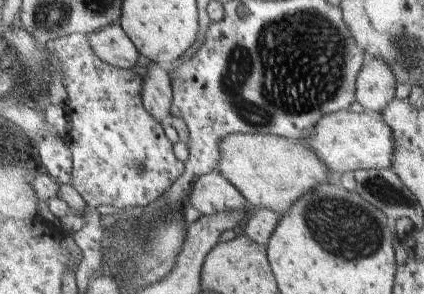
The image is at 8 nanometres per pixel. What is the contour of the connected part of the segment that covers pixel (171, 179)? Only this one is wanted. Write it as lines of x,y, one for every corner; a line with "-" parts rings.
74,33
54,39
47,48
61,61
63,84
68,95
64,107
71,124
67,139
68,148
73,156
72,186
91,207
110,216
118,216
125,208
147,206
155,202
166,190
177,186
184,176
186,164
176,156
174,144
167,138
163,125
146,110
144,104
144,78
131,70
112,66
95,53
90,36

